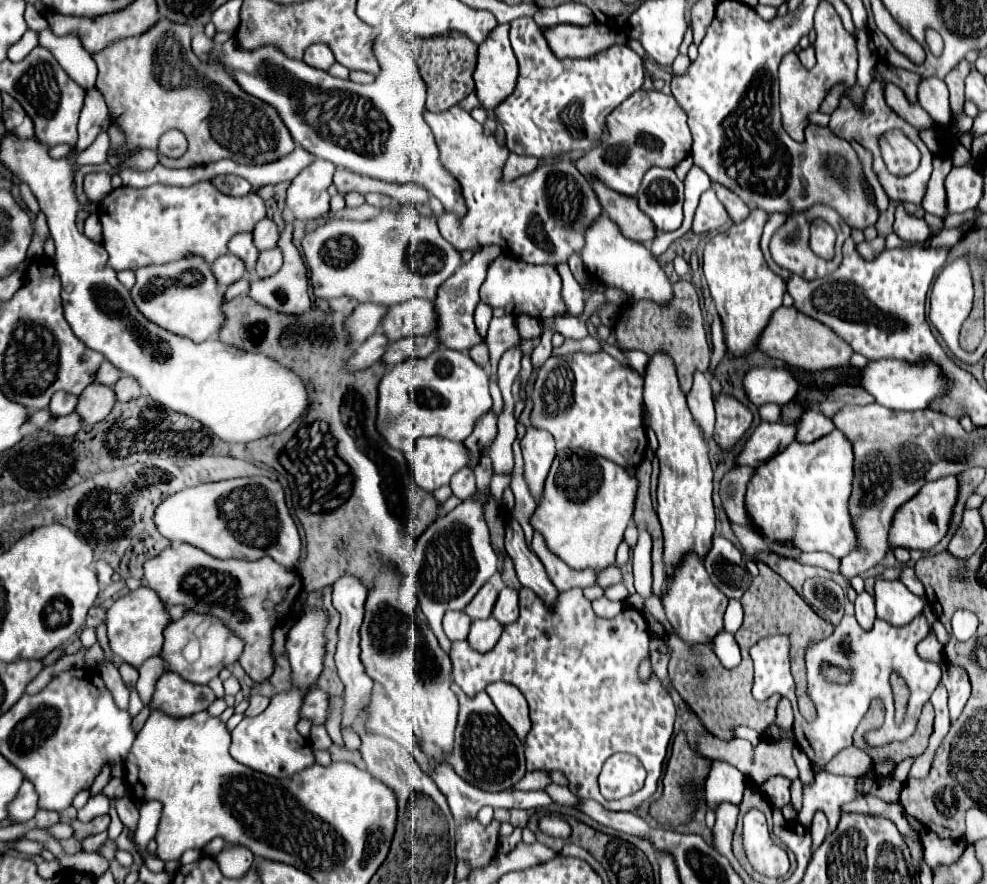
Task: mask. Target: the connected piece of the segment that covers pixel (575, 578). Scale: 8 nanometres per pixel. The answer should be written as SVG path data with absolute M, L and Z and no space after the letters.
M534 533L534 541L532 541L532 551L540 557L548 579L554 583L554 587L558 591L568 591L572 587L592 587L596 585L596 573L594 569L584 569L584 571L574 571L570 569L564 561L560 561L558 557L554 557L554 553L548 551L544 539L540 533Z

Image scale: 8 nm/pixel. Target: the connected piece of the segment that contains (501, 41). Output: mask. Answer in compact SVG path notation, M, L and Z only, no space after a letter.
M498 25L484 43L478 45L478 63L474 71L476 95L486 109L494 109L506 99L518 77L518 63L508 41L508 25Z

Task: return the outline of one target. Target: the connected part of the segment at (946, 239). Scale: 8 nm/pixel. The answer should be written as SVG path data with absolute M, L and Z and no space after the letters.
M944 229L944 231L940 231L936 237L932 237L928 243L926 243L926 247L932 247L932 249L936 249L936 247L952 247L954 243L958 243L958 239L960 239L962 235L960 235L960 229Z

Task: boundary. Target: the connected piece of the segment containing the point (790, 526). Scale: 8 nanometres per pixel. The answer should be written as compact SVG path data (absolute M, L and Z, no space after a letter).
M840 431L812 443L792 441L784 451L754 469L744 497L748 519L770 541L790 541L800 551L822 551L842 559L856 547L856 533L848 513L852 457L852 445Z

